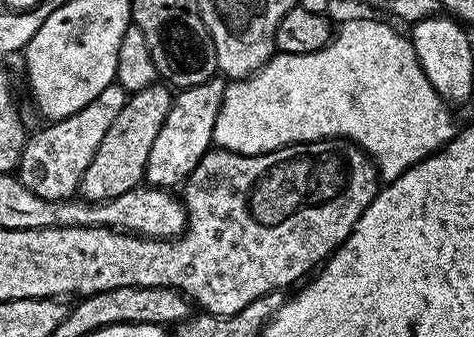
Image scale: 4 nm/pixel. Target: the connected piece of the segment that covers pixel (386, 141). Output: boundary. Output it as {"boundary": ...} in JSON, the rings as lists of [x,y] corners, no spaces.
{"boundary":[[[350,19],[333,32],[326,46],[312,53],[276,53],[254,75],[226,84],[224,101],[216,115],[215,148],[241,155],[263,155],[293,143],[318,139],[349,139],[374,161],[379,176],[389,181],[412,165],[442,150],[456,134],[451,104],[428,81],[405,34],[378,19]]]}

